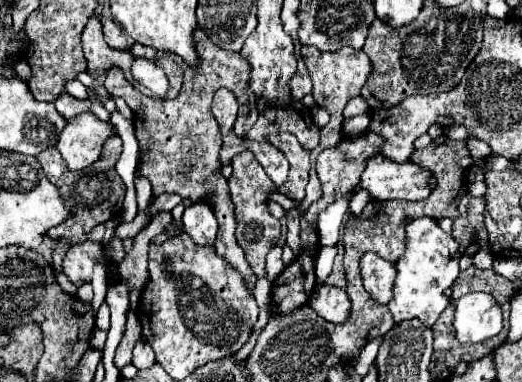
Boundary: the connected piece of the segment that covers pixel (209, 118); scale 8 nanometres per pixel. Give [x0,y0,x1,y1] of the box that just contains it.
[105,29,259,287]

